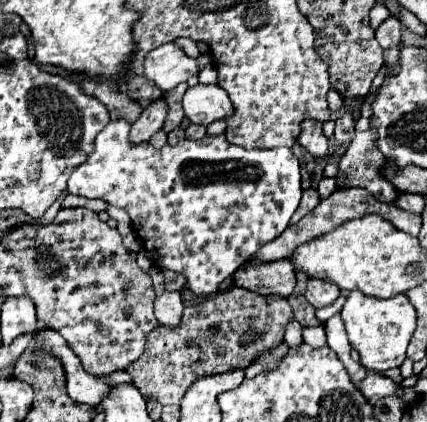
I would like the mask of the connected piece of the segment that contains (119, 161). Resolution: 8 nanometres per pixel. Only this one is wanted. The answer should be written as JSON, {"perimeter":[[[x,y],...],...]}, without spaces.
{"perimeter":[[[111,121],[99,135],[97,135],[97,141],[95,141],[95,151],[89,155],[89,161],[85,165],[81,165],[77,171],[73,171],[71,179],[69,179],[69,187],[67,191],[71,195],[81,195],[81,197],[87,197],[87,199],[103,199],[105,203],[111,203],[111,205],[117,205],[121,209],[125,209],[133,221],[133,231],[137,233],[137,237],[143,241],[145,249],[149,251],[151,259],[155,261],[157,267],[161,269],[169,269],[169,271],[175,271],[175,273],[181,273],[185,275],[187,279],[187,287],[197,295],[197,297],[203,297],[203,295],[211,295],[211,293],[217,293],[219,291],[219,285],[231,277],[241,265],[245,265],[259,249],[261,245],[273,241],[275,237],[279,237],[287,227],[289,227],[289,219],[293,217],[293,213],[297,211],[299,207],[299,201],[301,201],[301,173],[299,173],[299,161],[297,157],[293,155],[293,151],[289,147],[277,147],[277,149],[243,149],[243,147],[237,147],[237,145],[231,145],[223,135],[219,137],[203,137],[199,141],[189,141],[189,139],[183,139],[179,141],[177,145],[165,145],[163,149],[155,149],[153,145],[145,143],[145,145],[129,145],[129,123],[127,121]]]}

